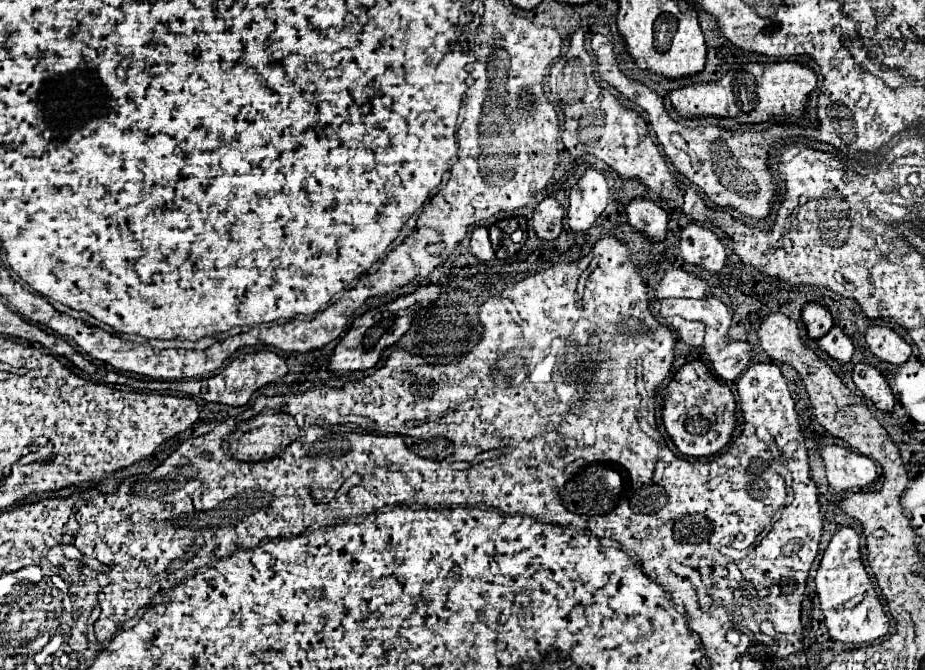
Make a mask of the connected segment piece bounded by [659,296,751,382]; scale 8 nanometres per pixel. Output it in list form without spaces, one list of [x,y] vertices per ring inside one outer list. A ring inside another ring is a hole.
[[[707,296],[703,300],[665,298],[661,302],[661,310],[659,312],[661,312],[661,316],[677,314],[677,316],[681,316],[685,320],[699,320],[699,322],[705,324],[705,352],[707,352],[709,360],[713,362],[713,368],[717,370],[717,374],[723,380],[731,380],[733,382],[735,378],[739,378],[745,372],[745,368],[747,368],[747,364],[751,360],[751,346],[747,342],[727,342],[727,338],[725,338],[727,332],[725,330],[729,330],[731,314],[729,314],[729,308],[721,300],[717,300],[713,296]]]

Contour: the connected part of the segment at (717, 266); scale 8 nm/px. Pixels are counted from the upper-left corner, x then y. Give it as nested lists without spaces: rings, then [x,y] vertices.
[[[689,224],[681,232],[681,256],[687,264],[699,266],[711,274],[719,274],[725,266],[725,248],[719,238],[697,224]]]

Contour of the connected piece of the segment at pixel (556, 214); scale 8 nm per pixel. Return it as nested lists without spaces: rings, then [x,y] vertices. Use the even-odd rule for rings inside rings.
[[[545,198],[533,214],[533,228],[537,238],[555,240],[563,230],[563,208],[555,198]]]

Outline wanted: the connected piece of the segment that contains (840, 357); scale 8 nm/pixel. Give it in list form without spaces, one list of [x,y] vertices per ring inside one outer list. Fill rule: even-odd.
[[[833,326],[827,332],[827,336],[823,336],[817,344],[819,344],[821,352],[825,352],[827,356],[831,356],[833,360],[837,360],[841,364],[847,364],[853,356],[853,344],[851,344],[849,336],[845,336],[843,330],[837,326]]]

